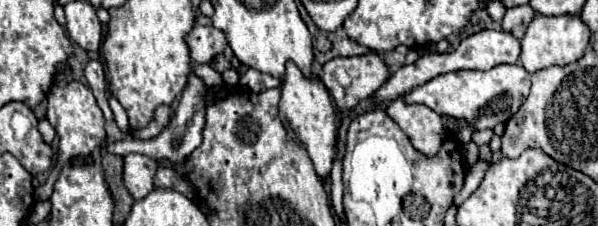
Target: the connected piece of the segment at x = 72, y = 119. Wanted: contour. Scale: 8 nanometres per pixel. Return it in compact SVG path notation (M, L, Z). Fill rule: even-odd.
M71 81L65 85L53 85L53 89L47 95L49 105L47 105L47 119L49 123L55 127L57 135L59 135L59 151L57 151L57 163L51 169L46 183L35 188L35 196L38 201L44 201L50 198L55 181L59 177L61 165L69 163L75 157L87 157L91 155L95 149L103 147L107 141L107 133L105 133L105 119L103 113L91 93L91 89L79 81Z

